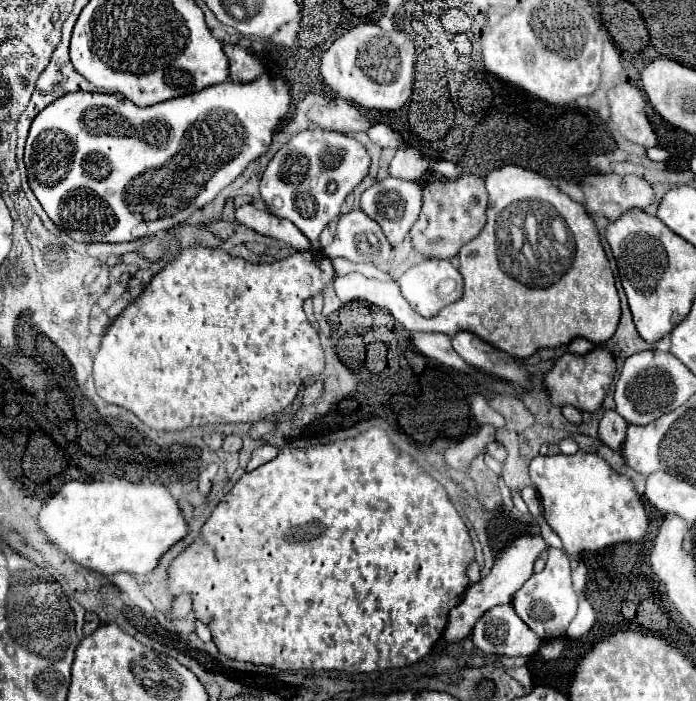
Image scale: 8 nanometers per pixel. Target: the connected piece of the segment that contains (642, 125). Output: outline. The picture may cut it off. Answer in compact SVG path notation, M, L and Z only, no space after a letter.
M621 83L607 93L611 107L611 121L617 125L619 133L643 147L655 147L657 137L645 115L645 93L631 83Z

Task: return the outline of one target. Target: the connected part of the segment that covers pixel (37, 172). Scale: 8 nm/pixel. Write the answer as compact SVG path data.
M263 73L255 83L239 85L233 81L217 83L213 87L205 87L205 91L195 91L193 95L183 95L181 99L171 99L169 103L157 103L153 107L137 107L123 95L113 93L67 93L65 97L53 101L47 105L31 123L27 141L25 141L25 169L27 169L27 181L31 191L35 193L37 201L49 215L49 219L65 231L73 241L79 243L121 243L121 241L135 241L139 237L151 237L159 231L167 231L183 221L187 221L195 211L205 207L213 201L213 197L227 187L231 181L235 181L241 171L259 155L263 155L271 145L273 131L281 125L281 121L287 117L291 105L289 85L283 77L269 77Z

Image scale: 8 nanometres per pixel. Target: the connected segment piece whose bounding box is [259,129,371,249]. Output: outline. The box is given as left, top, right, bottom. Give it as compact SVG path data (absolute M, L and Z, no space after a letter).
M323 129L303 131L287 141L269 161L259 185L261 199L275 217L291 221L319 249L319 233L339 215L345 197L369 173L369 165L371 159L357 139Z

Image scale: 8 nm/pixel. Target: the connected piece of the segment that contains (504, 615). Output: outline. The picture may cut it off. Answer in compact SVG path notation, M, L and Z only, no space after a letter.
M499 605L489 609L473 627L471 639L483 653L507 657L531 657L541 641L515 615L513 605Z

